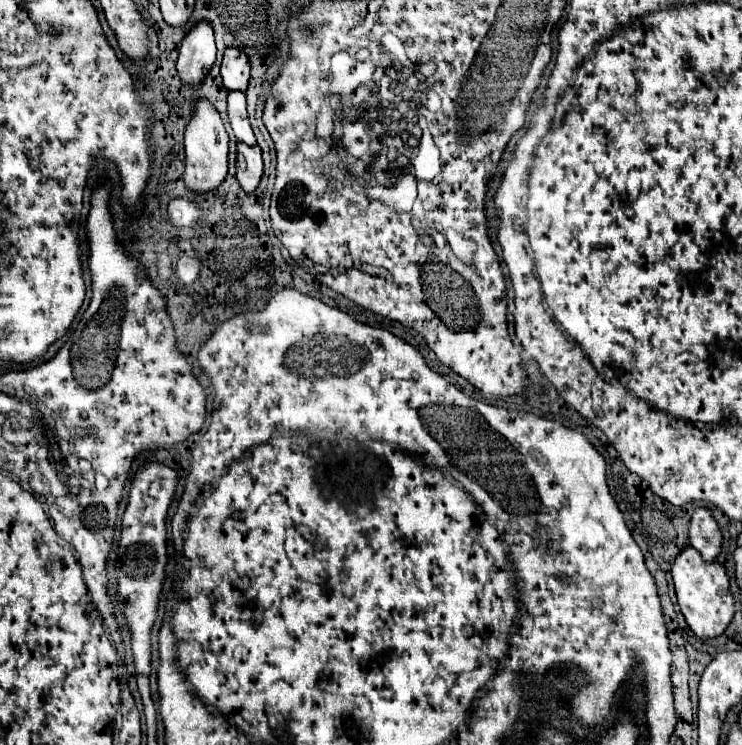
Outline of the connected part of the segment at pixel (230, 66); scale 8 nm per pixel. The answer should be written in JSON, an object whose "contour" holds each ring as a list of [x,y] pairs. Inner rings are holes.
{"contour":[[[228,47],[222,59],[222,81],[228,91],[246,91],[250,79],[250,63],[246,53],[240,49]]]}

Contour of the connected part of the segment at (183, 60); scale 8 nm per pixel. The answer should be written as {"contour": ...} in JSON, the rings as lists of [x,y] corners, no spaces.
{"contour":[[[198,21],[182,39],[176,69],[186,85],[198,85],[216,59],[214,31],[208,21]]]}

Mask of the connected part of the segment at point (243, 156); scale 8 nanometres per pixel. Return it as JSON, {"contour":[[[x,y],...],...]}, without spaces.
{"contour":[[[242,141],[236,143],[238,149],[238,181],[246,193],[256,191],[260,177],[262,177],[262,153],[258,145],[246,145]]]}

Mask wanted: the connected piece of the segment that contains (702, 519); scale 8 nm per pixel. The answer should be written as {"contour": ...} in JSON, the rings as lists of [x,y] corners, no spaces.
{"contour":[[[696,509],[690,521],[690,545],[702,553],[704,561],[714,561],[720,555],[722,531],[708,509]]]}

